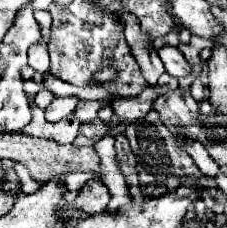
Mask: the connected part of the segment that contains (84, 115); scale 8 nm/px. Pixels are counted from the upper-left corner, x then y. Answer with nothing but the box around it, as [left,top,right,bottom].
[75,101,105,123]

